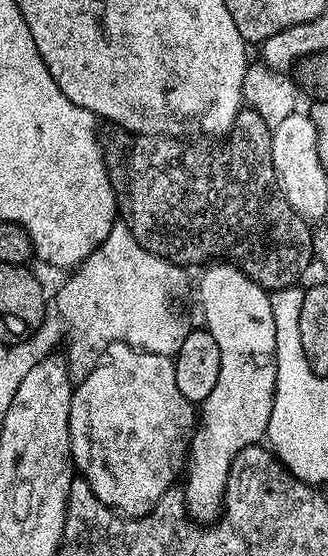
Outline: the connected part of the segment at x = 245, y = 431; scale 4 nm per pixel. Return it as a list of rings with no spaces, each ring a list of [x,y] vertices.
[[[213,262],[204,269],[195,296],[201,299],[204,331],[219,342],[221,361],[215,390],[199,406],[199,423],[189,443],[187,471],[183,476],[185,508],[198,522],[220,517],[231,462],[239,450],[264,441],[277,382],[277,334],[270,293],[228,262]]]

